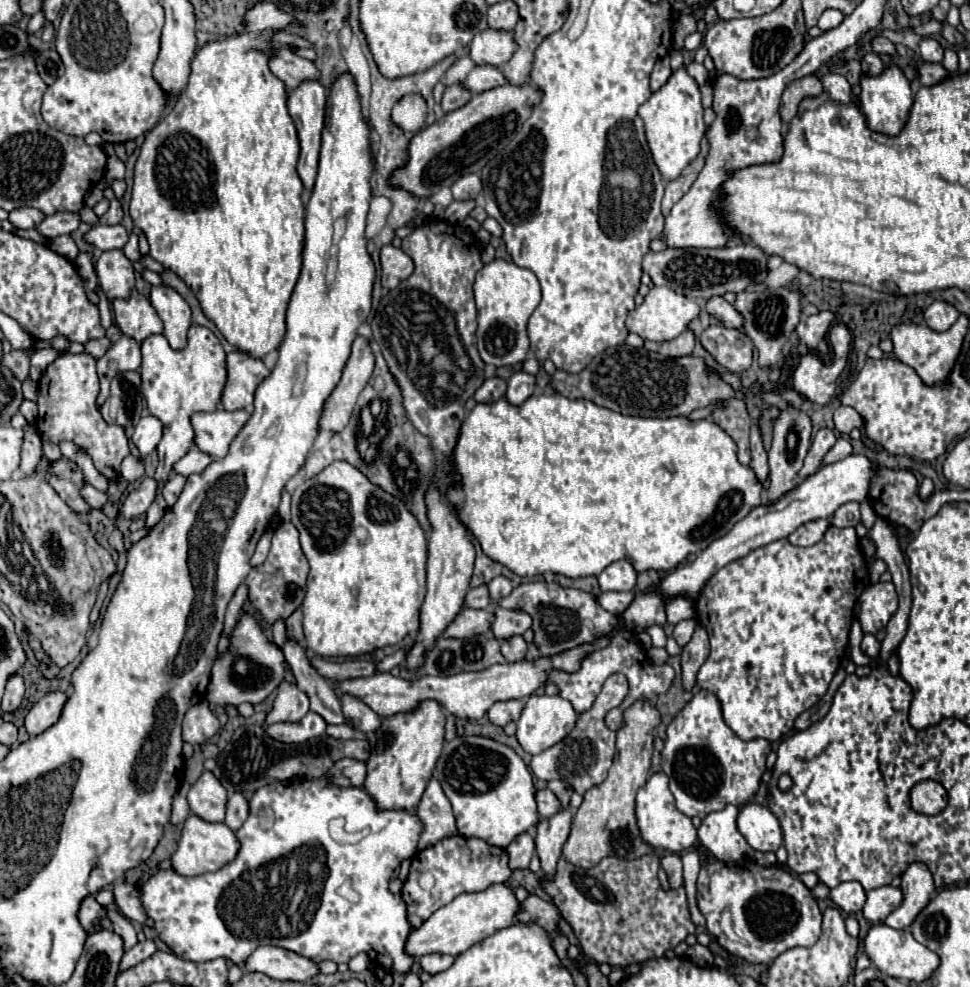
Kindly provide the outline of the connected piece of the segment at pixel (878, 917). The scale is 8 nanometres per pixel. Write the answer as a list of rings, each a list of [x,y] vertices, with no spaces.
[[[879,887],[879,889],[871,889],[867,893],[867,901],[863,905],[863,917],[871,923],[871,925],[877,925],[877,923],[883,923],[885,917],[901,903],[903,899],[903,893],[901,889],[895,889],[895,887]]]

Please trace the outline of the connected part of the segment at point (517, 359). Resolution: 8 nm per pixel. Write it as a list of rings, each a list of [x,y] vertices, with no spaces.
[[[493,259],[477,273],[473,283],[473,293],[475,293],[477,323],[479,323],[477,349],[481,359],[487,365],[495,365],[495,367],[505,367],[525,361],[529,351],[525,325],[541,301],[541,289],[535,273],[517,267],[515,263],[509,263],[505,259]]]

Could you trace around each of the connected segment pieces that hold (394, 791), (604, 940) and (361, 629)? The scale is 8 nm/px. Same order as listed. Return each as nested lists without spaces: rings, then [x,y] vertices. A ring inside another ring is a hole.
[[[423,701],[411,713],[381,719],[381,727],[369,735],[371,757],[363,789],[373,797],[377,809],[415,809],[433,773],[445,735],[445,715],[437,701]]]
[[[659,853],[635,861],[605,857],[591,869],[575,867],[561,859],[555,879],[541,881],[541,885],[573,927],[585,957],[625,969],[651,957],[661,957],[667,949],[685,941],[689,933],[695,933],[685,887],[665,891],[657,879],[657,869]]]
[[[333,461],[329,467],[325,467],[321,473],[317,473],[315,477],[307,479],[303,485],[299,485],[291,497],[291,521],[295,523],[295,527],[299,529],[301,535],[301,547],[303,553],[311,565],[309,571],[309,579],[307,579],[307,595],[303,601],[301,610],[303,613],[302,628],[305,633],[305,647],[311,649],[313,653],[321,655],[321,657],[355,657],[355,655],[363,655],[363,653],[371,653],[379,647],[387,647],[387,645],[395,645],[399,641],[403,641],[407,635],[415,635],[417,629],[421,627],[421,605],[425,599],[425,563],[427,563],[427,539],[425,539],[425,531],[421,529],[417,517],[413,517],[413,513],[409,513],[409,507],[405,505],[405,501],[393,497],[391,493],[385,493],[385,489],[381,489],[379,485],[373,485],[357,467],[349,465],[347,461]],[[357,527],[365,527],[367,529],[367,539],[359,541],[355,537],[355,529]]]

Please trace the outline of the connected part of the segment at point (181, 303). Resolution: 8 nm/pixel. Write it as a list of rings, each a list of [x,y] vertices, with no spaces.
[[[159,285],[151,289],[151,305],[161,317],[169,345],[173,349],[185,349],[187,331],[193,325],[191,321],[191,307],[187,301],[169,285]]]

